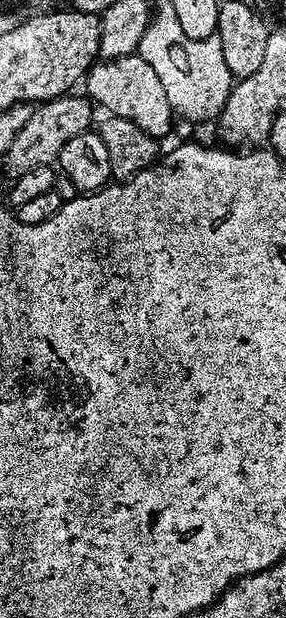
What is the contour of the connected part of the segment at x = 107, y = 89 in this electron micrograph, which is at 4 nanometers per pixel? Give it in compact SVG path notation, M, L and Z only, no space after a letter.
M134 54L96 62L91 65L91 70L85 77L86 84L86 95L100 109L108 108L106 111L110 115L129 118L129 122L141 126L141 130L156 138L170 134L171 120L173 121L171 103L165 96L165 86L161 86L157 73L153 71L153 66L149 66L149 62L145 62L145 58Z

